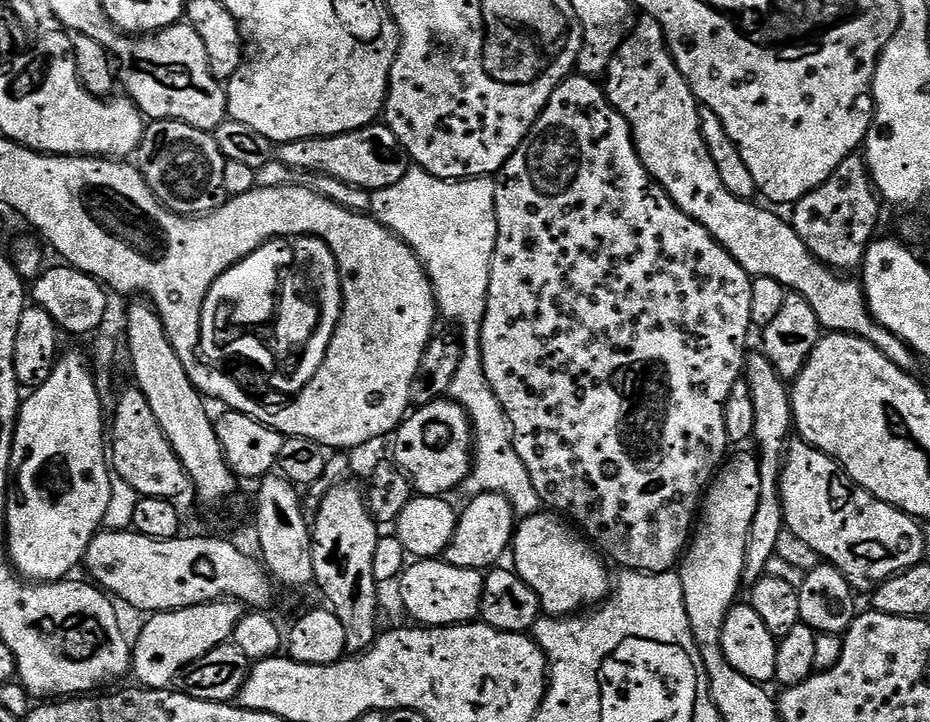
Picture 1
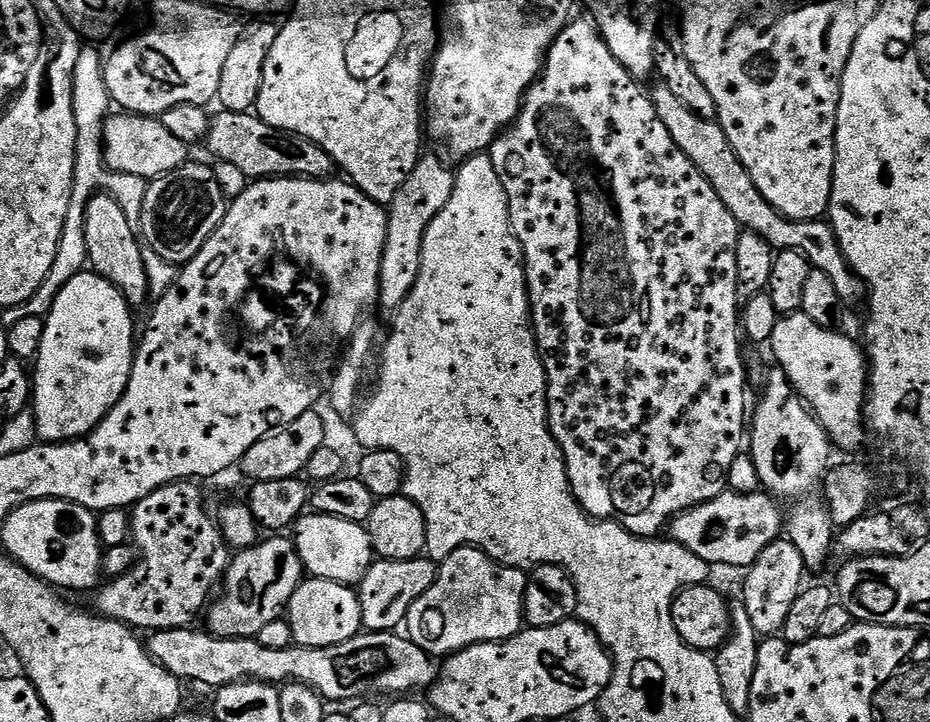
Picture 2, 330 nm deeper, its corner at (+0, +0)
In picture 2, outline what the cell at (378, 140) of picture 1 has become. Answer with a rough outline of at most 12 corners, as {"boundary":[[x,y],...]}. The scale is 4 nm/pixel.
{"boundary":[[217,111],[206,147],[250,178],[333,175],[331,152],[252,112]]}

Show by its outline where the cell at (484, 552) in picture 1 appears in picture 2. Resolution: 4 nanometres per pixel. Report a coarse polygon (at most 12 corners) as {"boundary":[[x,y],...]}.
{"boundary":[[427,558],[377,559],[360,579],[362,625],[391,632],[430,590]]}

